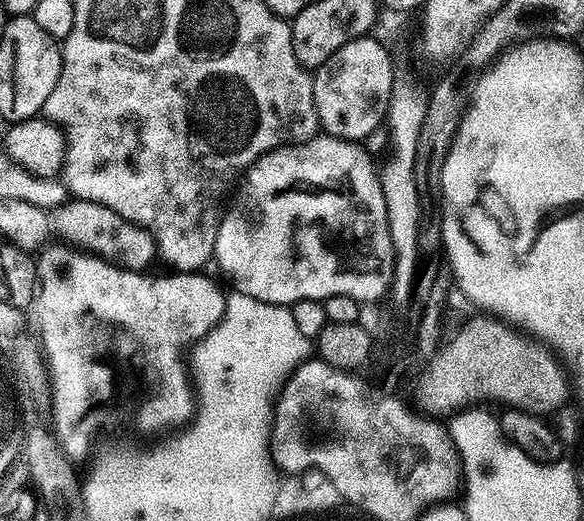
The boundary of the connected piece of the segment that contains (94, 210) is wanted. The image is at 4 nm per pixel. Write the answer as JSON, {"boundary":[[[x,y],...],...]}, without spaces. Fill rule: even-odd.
{"boundary":[[[67,200],[50,214],[50,225],[63,243],[124,270],[145,271],[149,267],[146,265],[156,258],[153,234],[124,220],[124,216],[112,212],[112,208],[104,208],[104,204]]]}

